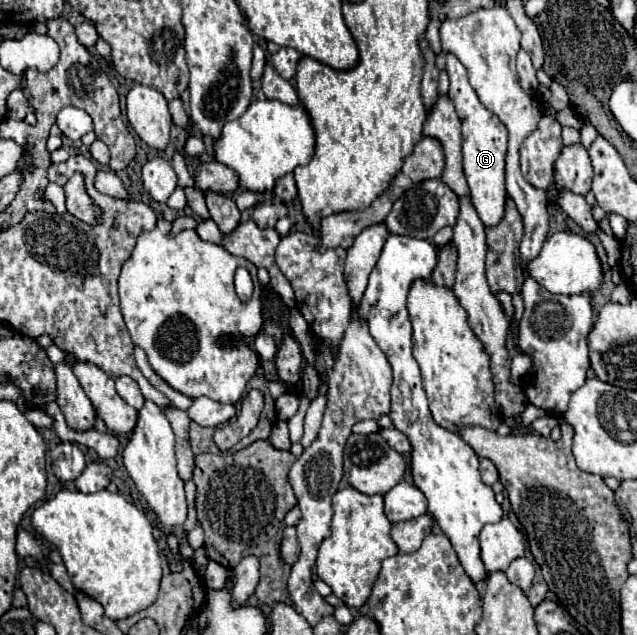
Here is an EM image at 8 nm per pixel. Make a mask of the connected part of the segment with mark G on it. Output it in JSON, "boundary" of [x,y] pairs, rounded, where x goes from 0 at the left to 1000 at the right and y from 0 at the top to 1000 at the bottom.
{"boundary":[[[703,85],[700,113],[706,120],[706,142],[703,154],[713,161],[716,176],[725,192],[725,249],[728,249],[728,277],[738,293],[741,321],[760,350],[760,356],[785,353],[794,328],[794,236],[797,236],[797,208],[794,198],[776,183],[747,151],[744,139],[735,129],[732,107],[722,101],[722,94],[713,85]]]}

